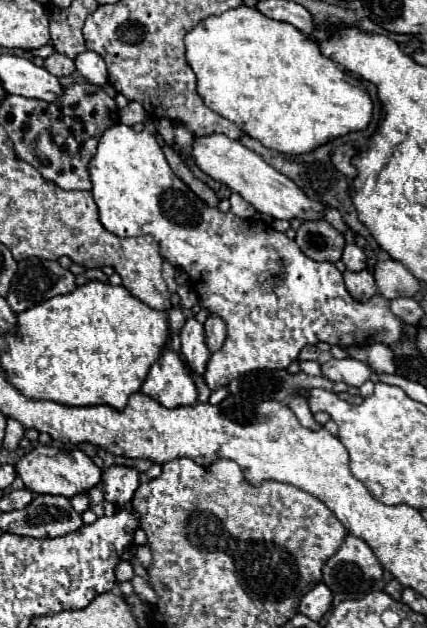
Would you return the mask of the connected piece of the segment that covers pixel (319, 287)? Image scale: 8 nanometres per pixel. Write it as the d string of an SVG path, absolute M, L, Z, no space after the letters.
M147 122L143 132L135 132L125 124L107 128L89 162L89 178L103 228L121 238L149 232L159 242L161 256L195 280L195 292L203 296L201 306L209 308L213 316L219 316L225 322L225 344L209 356L203 374L211 390L227 386L231 380L251 370L283 370L297 360L305 344L317 346L319 342L327 342L331 346L337 344L347 348L371 346L375 342L393 346L401 340L403 320L391 312L391 302L381 294L375 294L367 302L353 300L335 264L309 260L301 248L297 248L297 242L289 240L283 232L277 232L271 226L255 226L255 220L243 220L231 212L223 214L197 198L169 168L165 154L155 140L153 122Z

